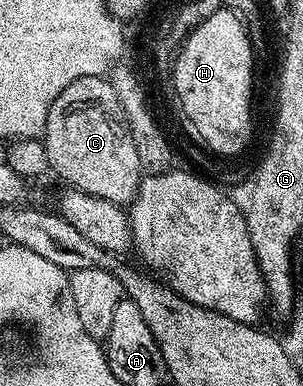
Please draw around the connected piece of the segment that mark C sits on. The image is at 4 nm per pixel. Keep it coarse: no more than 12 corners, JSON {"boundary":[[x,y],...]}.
{"boundary":[[81,76],[41,141],[70,189],[129,204],[144,169],[115,89]]}

